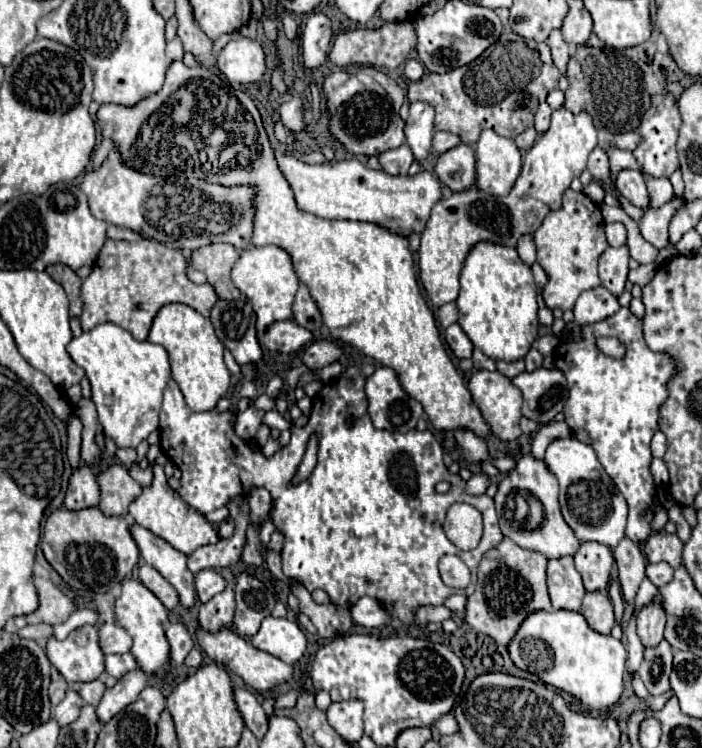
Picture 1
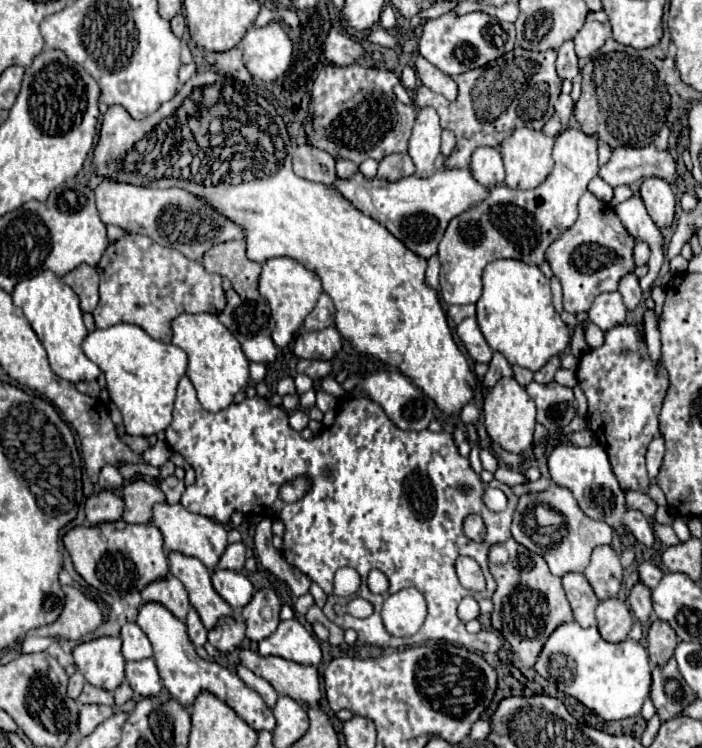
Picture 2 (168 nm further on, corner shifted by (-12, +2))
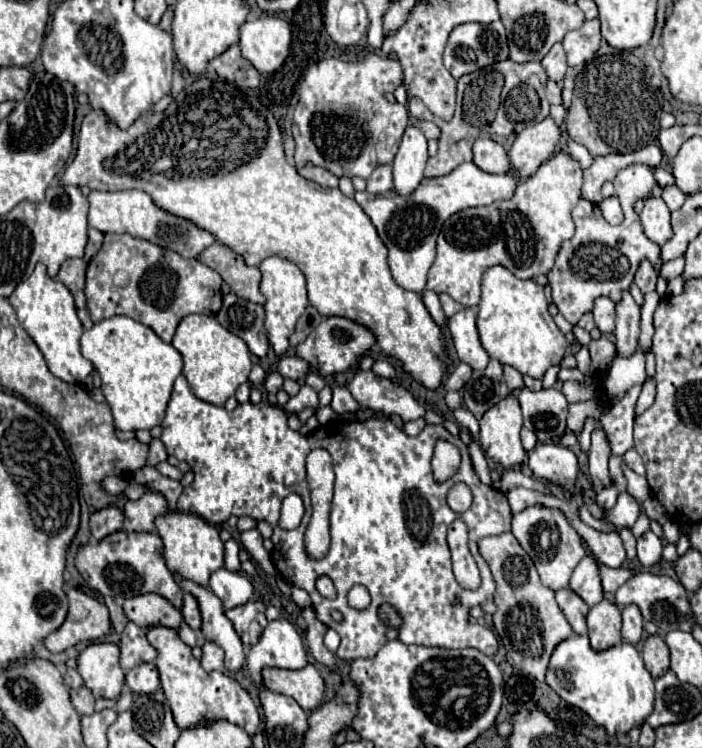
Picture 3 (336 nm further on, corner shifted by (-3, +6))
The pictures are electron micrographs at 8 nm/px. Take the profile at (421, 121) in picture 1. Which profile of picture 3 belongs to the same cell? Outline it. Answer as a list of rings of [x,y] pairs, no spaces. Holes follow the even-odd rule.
[[[415,124],[407,126],[393,160],[393,188],[399,194],[407,196],[421,184],[427,158],[427,138],[423,136],[421,128]]]

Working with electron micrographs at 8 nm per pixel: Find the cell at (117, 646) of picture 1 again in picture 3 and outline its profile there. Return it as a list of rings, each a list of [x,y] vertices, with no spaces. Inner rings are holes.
[[[127,622],[125,630],[121,634],[119,648],[121,648],[119,662],[121,662],[123,670],[131,670],[143,662],[153,662],[157,656],[155,648],[147,642],[145,630],[133,622]]]

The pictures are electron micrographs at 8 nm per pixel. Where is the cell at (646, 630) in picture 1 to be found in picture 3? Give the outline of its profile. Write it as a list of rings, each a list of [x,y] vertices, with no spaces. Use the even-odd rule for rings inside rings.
[[[659,634],[647,636],[643,644],[643,660],[645,660],[645,668],[653,678],[661,676],[669,668],[669,648]]]

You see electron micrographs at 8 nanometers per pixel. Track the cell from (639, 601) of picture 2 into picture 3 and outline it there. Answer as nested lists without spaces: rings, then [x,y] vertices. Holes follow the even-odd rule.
[[[627,604],[621,608],[623,614],[623,638],[631,644],[637,644],[643,636],[643,616],[635,604]]]

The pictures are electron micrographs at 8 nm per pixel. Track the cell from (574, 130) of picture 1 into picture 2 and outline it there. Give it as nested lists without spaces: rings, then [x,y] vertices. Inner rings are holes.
[[[566,128],[554,142],[554,168],[544,184],[532,190],[510,190],[496,186],[488,198],[456,216],[440,242],[440,296],[446,304],[476,304],[482,296],[482,272],[492,260],[514,258],[524,264],[540,266],[552,240],[572,228],[578,216],[578,200],[588,182],[598,176],[598,140],[578,128]]]

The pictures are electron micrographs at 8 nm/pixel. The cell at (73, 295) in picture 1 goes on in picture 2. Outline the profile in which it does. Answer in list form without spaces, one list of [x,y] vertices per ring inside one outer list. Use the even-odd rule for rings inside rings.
[[[80,264],[72,272],[62,278],[80,298],[80,308],[84,312],[92,312],[98,304],[98,272],[88,264]]]

